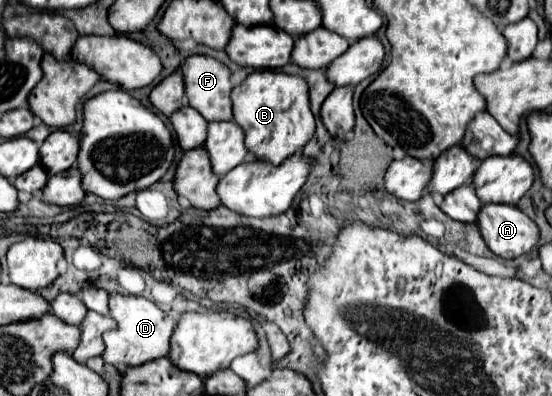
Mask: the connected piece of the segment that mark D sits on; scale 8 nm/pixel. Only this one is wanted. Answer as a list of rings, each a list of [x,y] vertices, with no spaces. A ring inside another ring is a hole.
[[[111,294],[109,316],[117,322],[117,328],[103,334],[105,350],[101,358],[107,364],[113,364],[117,370],[123,370],[127,368],[127,364],[143,364],[147,360],[157,360],[157,358],[167,356],[169,338],[175,328],[175,320],[169,318],[163,310],[159,310],[151,300],[141,298],[141,296]]]

